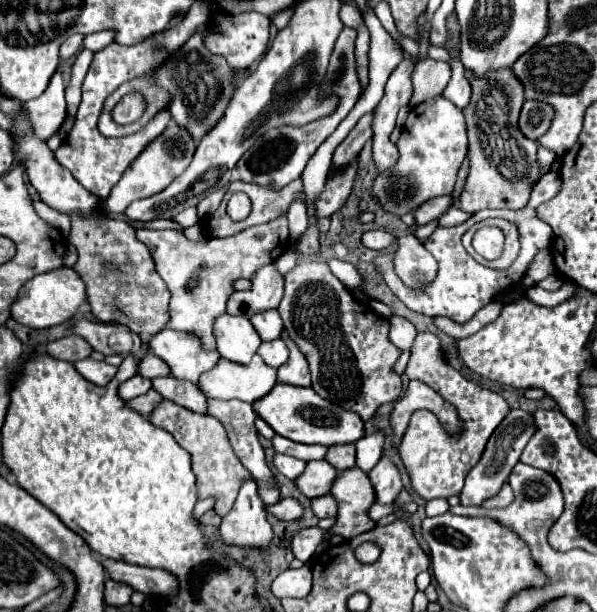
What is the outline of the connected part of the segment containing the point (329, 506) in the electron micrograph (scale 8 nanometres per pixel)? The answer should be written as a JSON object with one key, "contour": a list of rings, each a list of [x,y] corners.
{"contour":[[[326,494],[312,500],[312,510],[318,518],[332,518],[338,514],[338,504],[330,494]]]}

